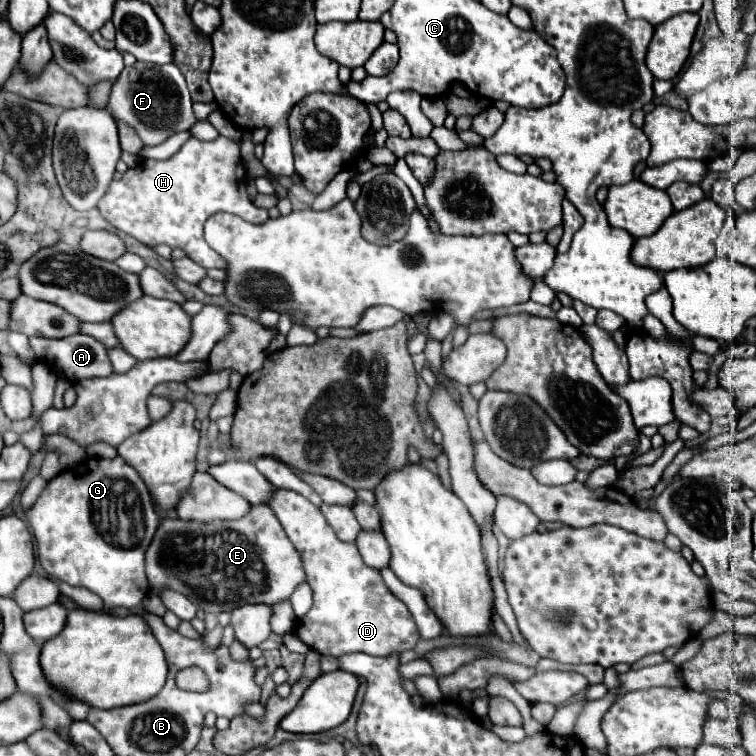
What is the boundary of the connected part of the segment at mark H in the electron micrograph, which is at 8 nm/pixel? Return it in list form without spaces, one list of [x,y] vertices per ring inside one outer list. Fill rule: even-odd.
[[[219,136],[211,142],[201,142],[197,138],[189,138],[179,152],[175,152],[167,160],[143,160],[133,170],[127,170],[121,180],[113,180],[109,186],[109,192],[99,200],[99,212],[101,216],[111,222],[115,228],[123,230],[125,234],[137,238],[139,242],[147,246],[167,244],[171,248],[181,248],[191,260],[201,264],[203,268],[221,268],[227,270],[227,260],[219,256],[203,236],[203,224],[209,216],[215,212],[231,212],[235,216],[241,216],[243,220],[251,224],[263,224],[269,220],[269,212],[265,208],[257,208],[245,190],[245,166],[241,162],[239,144]]]

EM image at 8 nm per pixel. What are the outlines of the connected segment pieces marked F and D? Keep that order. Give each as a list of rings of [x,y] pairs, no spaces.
[[[135,62],[133,66],[125,68],[113,82],[109,110],[117,120],[133,126],[145,146],[157,146],[181,130],[191,130],[191,126],[197,122],[185,78],[175,64],[157,66]]]
[[[275,488],[271,498],[267,500],[267,506],[275,512],[277,520],[281,522],[283,530],[287,532],[289,540],[293,546],[301,552],[301,558],[305,560],[305,572],[307,572],[307,582],[313,590],[313,606],[311,610],[299,620],[299,626],[295,628],[295,634],[313,650],[317,650],[323,656],[345,656],[353,652],[363,652],[369,656],[391,656],[391,654],[401,654],[405,650],[413,650],[419,636],[417,624],[413,620],[413,614],[401,600],[397,600],[389,588],[385,588],[385,582],[381,580],[379,570],[367,566],[361,560],[361,554],[353,542],[343,542],[337,538],[329,522],[325,520],[323,512],[319,506],[309,504],[301,494],[289,492],[283,488]]]

